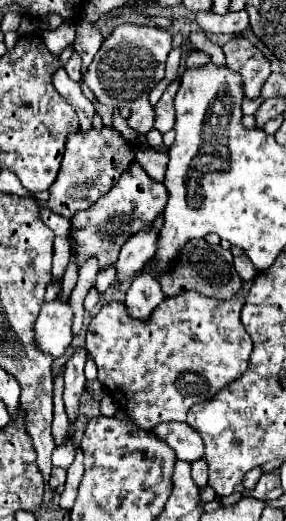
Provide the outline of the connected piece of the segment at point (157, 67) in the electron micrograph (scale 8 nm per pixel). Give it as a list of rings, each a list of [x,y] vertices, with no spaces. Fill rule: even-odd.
[[[118,25],[96,53],[84,83],[94,91],[102,105],[114,109],[130,109],[128,125],[138,133],[154,129],[154,107],[150,105],[150,91],[164,79],[164,63],[172,47],[172,35],[160,27]]]

